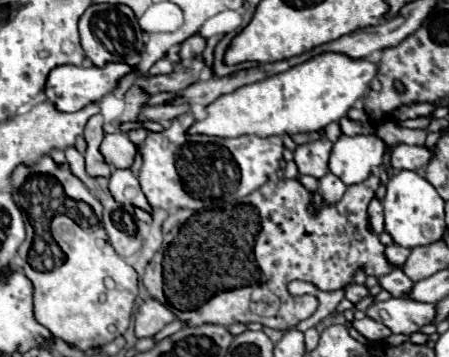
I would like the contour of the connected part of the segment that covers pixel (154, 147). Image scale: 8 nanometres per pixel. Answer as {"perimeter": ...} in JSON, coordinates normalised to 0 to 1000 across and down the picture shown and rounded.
{"perimeter":[[[425,317],[399,322],[381,339],[376,361],[332,373],[310,406],[314,473],[305,496],[336,580],[412,580],[425,591],[470,585],[479,569],[510,569],[563,541],[599,501],[604,485],[626,468],[635,412],[621,378],[537,378],[519,389],[425,378],[416,361],[430,345],[434,328]]]}

